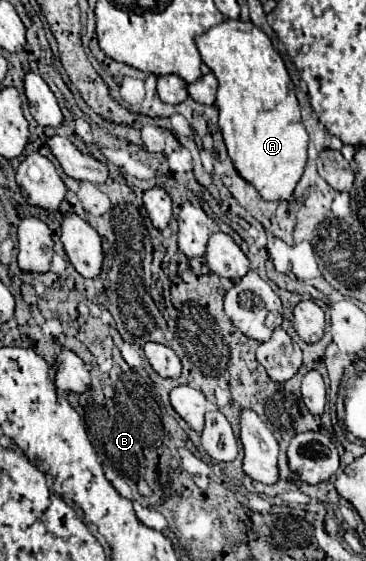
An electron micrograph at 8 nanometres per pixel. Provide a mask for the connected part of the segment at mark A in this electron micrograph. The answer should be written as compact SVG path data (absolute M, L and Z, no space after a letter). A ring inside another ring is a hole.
M224 19L220 25L212 27L208 33L196 39L202 61L212 69L220 87L216 107L220 111L220 131L238 175L254 185L264 201L292 201L294 187L298 185L302 171L306 167L306 147L308 133L300 121L300 105L296 99L294 83L284 67L282 57L274 51L272 41L264 31L252 23Z

